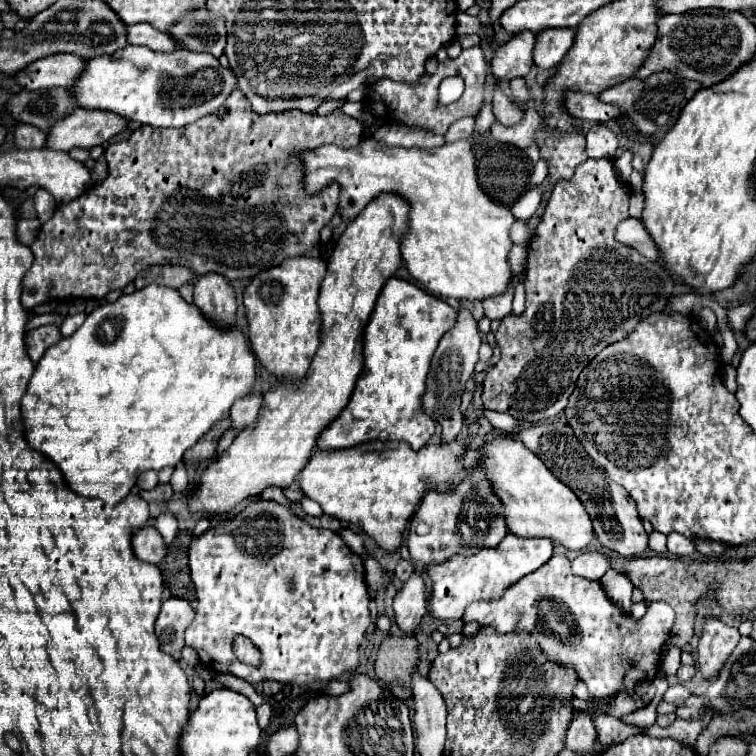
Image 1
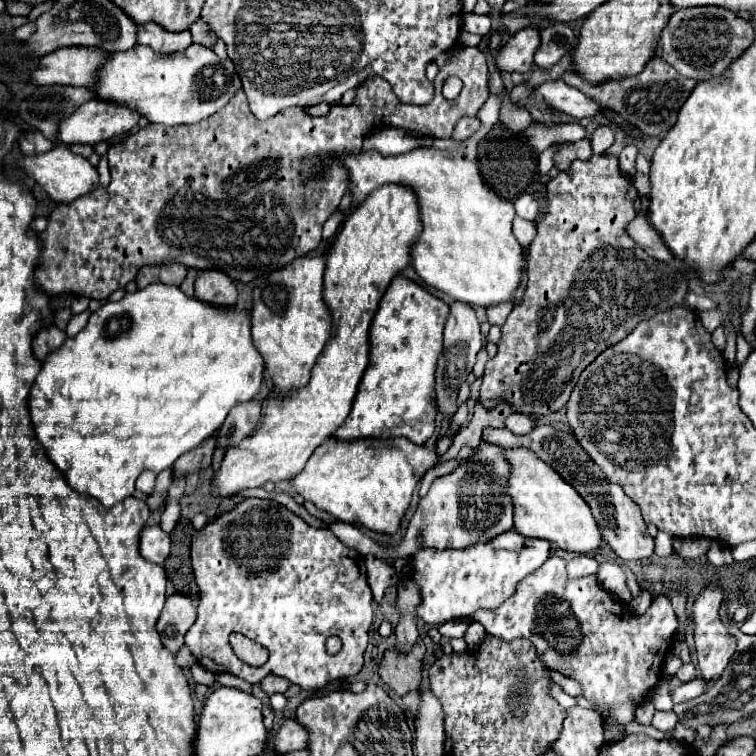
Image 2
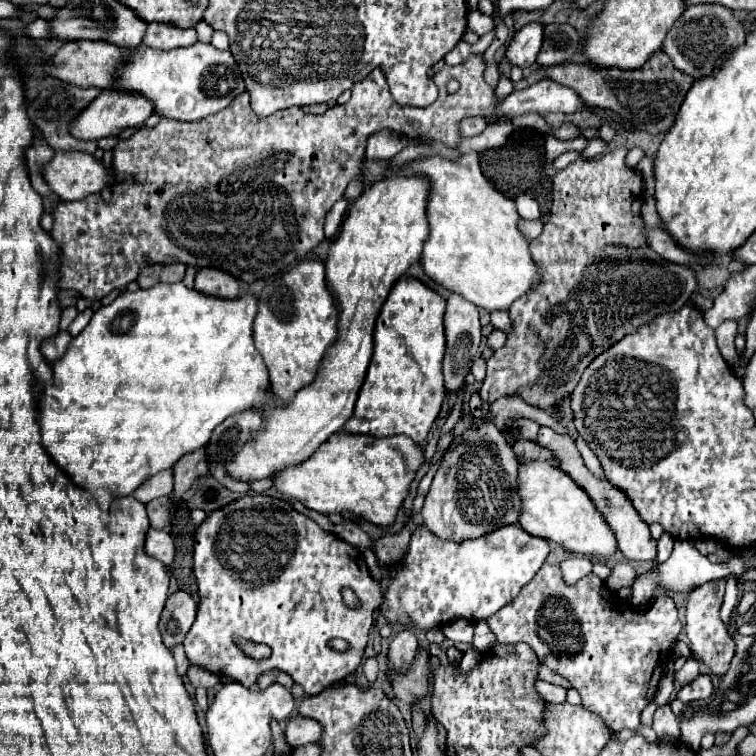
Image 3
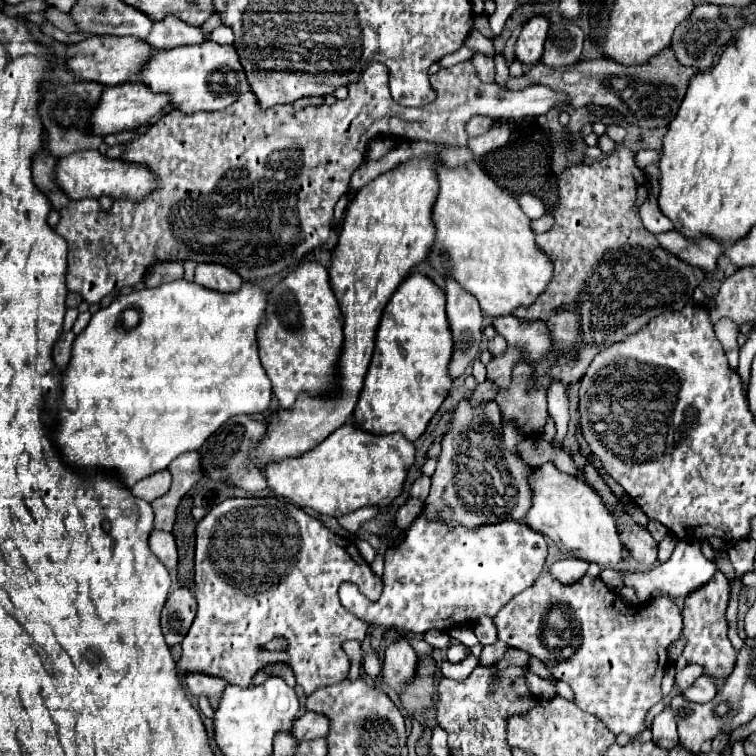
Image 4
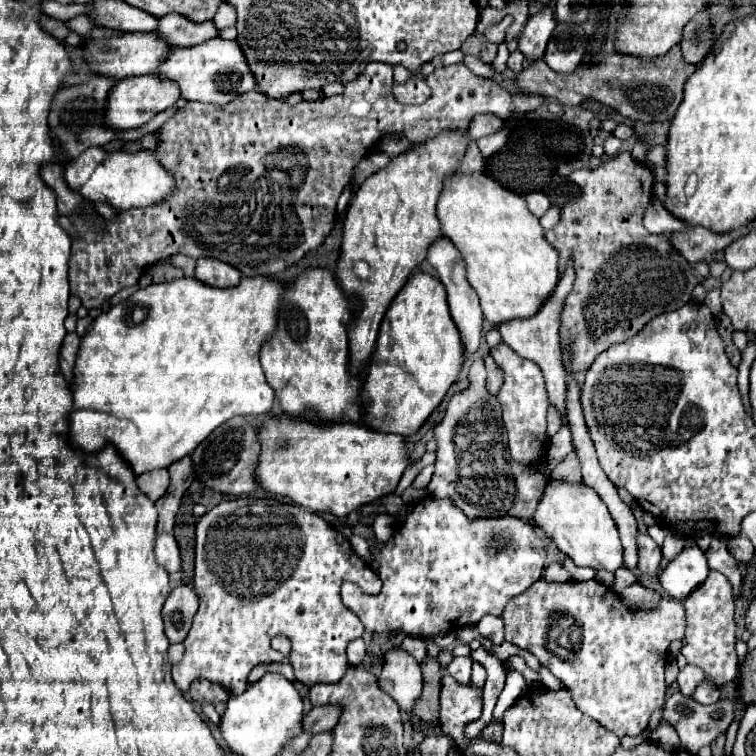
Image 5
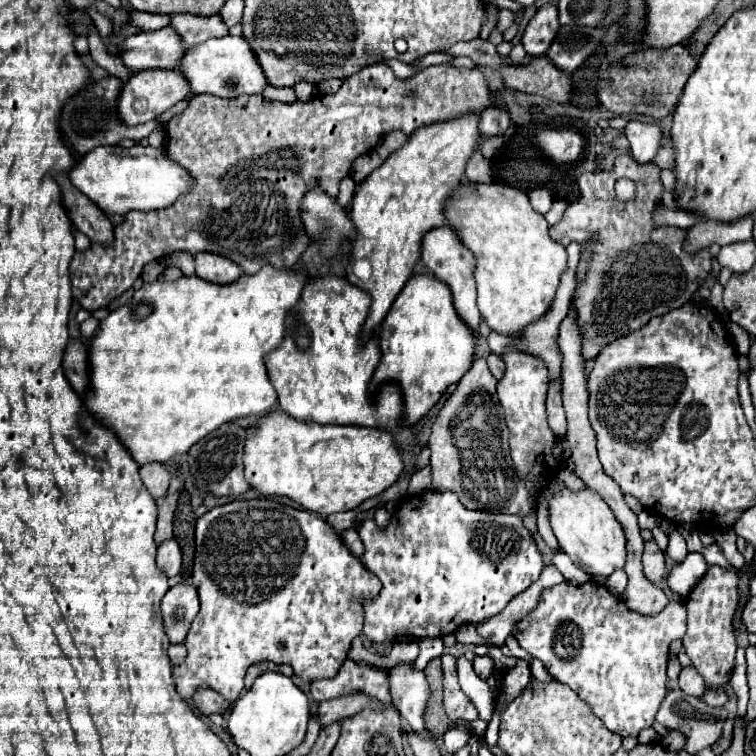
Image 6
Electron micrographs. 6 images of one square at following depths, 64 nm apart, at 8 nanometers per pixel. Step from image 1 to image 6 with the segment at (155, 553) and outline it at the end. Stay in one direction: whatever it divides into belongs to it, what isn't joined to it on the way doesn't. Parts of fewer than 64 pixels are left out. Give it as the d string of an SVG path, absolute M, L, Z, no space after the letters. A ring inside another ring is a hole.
M168 540L168 542L162 542L158 546L156 564L158 564L158 568L168 578L180 574L180 568L182 568L182 552L180 552L180 546L178 546L176 540Z

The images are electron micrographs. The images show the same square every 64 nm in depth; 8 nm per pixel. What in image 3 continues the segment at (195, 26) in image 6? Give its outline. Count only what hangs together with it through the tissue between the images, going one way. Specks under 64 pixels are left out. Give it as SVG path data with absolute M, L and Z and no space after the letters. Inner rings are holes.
M148 24L146 36L142 40L144 46L158 50L190 46L194 42L198 42L194 28L182 30L182 28L170 28L170 24Z

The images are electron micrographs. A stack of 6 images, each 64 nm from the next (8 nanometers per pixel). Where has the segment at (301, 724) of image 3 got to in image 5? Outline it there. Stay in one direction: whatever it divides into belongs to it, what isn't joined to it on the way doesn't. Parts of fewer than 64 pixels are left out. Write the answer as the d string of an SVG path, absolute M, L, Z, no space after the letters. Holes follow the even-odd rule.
M328 704L328 706L314 706L306 716L304 716L304 730L310 732L324 732L332 730L342 714L342 706L338 704Z

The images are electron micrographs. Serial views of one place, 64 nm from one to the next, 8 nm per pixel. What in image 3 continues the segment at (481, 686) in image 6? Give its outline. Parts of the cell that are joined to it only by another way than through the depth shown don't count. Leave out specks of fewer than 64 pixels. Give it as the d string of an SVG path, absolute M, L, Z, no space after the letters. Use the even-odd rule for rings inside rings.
M470 648L470 650L466 650L466 652L464 652L462 662L458 664L458 672L460 672L460 674L464 674L464 672L472 670L480 660L482 660L482 656L480 656L476 650L472 650L472 648Z

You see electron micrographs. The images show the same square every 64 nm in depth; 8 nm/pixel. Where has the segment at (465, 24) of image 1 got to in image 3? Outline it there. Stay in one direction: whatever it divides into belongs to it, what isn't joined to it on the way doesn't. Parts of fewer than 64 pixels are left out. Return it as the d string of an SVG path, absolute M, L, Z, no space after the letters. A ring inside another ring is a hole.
M474 10L474 12L468 14L468 30L476 32L478 36L484 36L484 34L490 32L492 28L494 28L494 24L492 24L492 18L490 18L490 16L484 16L484 14L478 12L478 10Z

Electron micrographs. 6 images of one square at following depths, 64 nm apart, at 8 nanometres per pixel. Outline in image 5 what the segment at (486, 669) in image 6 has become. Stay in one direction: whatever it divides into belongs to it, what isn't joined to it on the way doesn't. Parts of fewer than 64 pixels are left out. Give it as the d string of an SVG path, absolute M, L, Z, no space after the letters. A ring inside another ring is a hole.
M474 664L472 670L472 686L458 684L448 672L442 676L442 692L440 692L440 724L442 732L450 734L456 740L456 746L464 750L468 744L464 742L464 726L472 720L478 720L482 714L482 686L487 678L486 668L482 664Z

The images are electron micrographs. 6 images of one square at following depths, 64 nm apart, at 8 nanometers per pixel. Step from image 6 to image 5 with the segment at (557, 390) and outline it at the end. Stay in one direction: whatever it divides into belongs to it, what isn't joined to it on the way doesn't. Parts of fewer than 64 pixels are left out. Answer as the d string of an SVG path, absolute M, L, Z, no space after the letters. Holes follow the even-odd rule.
M548 406L548 436L554 436L560 428L562 428L564 424L562 424L562 416L560 416L560 412L556 410L556 406Z

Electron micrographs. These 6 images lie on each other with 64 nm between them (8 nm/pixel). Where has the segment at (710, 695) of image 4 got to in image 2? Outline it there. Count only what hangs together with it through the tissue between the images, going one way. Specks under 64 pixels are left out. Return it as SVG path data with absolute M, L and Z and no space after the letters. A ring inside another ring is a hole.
M696 678L696 680L692 680L692 682L680 684L680 686L672 692L672 700L674 700L674 702L686 702L686 700L692 700L692 698L704 694L706 688L708 688L708 680Z

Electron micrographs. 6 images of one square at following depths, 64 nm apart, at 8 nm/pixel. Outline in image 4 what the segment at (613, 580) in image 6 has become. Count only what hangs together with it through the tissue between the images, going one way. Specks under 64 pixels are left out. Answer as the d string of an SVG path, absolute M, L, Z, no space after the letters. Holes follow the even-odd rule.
M680 540L668 562L664 562L664 564L652 568L652 570L646 570L646 572L638 572L638 574L636 572L622 572L620 578L622 578L624 586L634 586L636 588L638 598L642 598L642 604L644 604L644 602L650 600L650 594L654 590L666 592L670 598L680 598L680 596L684 598L690 592L694 592L698 586L704 586L716 570L718 570L716 564L710 562L708 558L704 558L698 540Z

